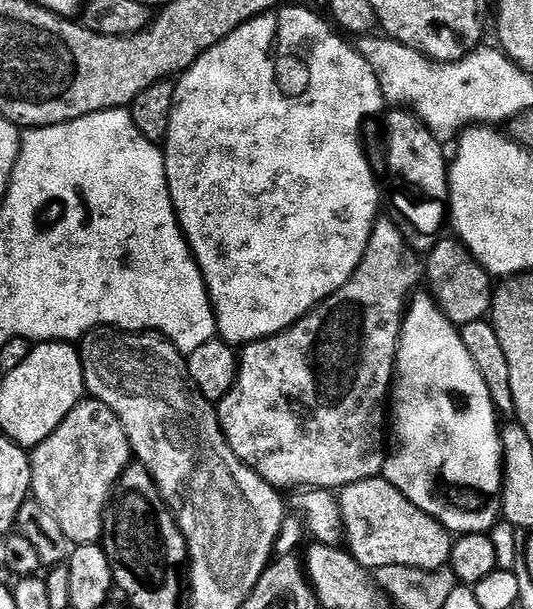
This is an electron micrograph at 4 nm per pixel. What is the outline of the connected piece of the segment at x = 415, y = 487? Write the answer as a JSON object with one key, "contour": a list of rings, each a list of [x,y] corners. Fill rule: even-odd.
{"contour":[[[416,291],[410,297],[403,314],[403,324],[399,327],[399,344],[395,348],[395,370],[393,373],[393,383],[389,393],[389,436],[395,439],[395,445],[390,445],[383,461],[383,471],[381,473],[384,480],[397,486],[413,506],[425,510],[435,520],[440,520],[443,527],[452,534],[470,534],[473,532],[490,533],[491,527],[495,524],[495,516],[487,509],[487,503],[491,499],[496,499],[501,488],[501,457],[491,449],[491,436],[485,431],[488,426],[487,416],[496,411],[495,404],[491,401],[491,391],[477,366],[473,362],[473,354],[465,350],[465,342],[461,338],[459,328],[451,323],[451,319],[439,309],[439,305],[426,291]]]}

